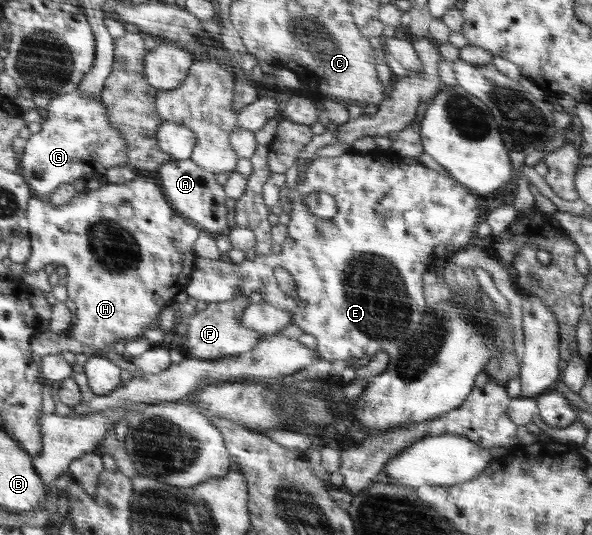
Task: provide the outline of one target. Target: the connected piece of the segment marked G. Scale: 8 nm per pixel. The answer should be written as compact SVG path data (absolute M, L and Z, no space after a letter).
M73 92L51 98L45 107L48 111L39 133L27 140L25 151L19 155L16 172L24 176L32 193L47 198L62 184L72 184L75 179L103 179L106 169L128 163L125 142L110 125L106 107L99 97L90 93Z

